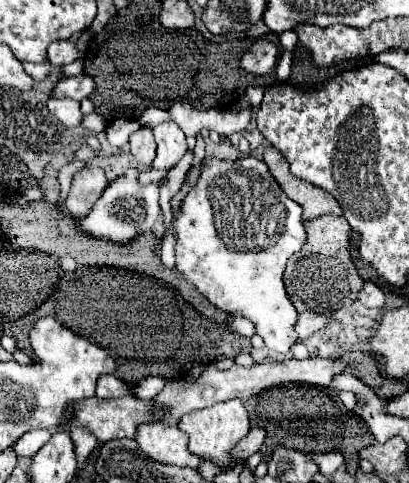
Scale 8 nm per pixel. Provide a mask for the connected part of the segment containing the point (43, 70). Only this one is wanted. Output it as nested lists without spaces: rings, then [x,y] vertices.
[[[22,62],[24,71],[26,73],[30,73],[34,79],[44,79],[46,75],[48,75],[48,71],[50,71],[50,67],[46,65],[46,63],[36,64],[30,62]]]

